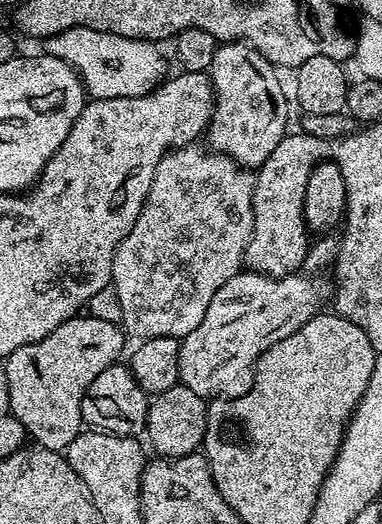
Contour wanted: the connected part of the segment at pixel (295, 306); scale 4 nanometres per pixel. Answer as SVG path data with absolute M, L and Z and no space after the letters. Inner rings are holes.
M304 272L271 278L265 274L236 274L210 300L206 316L186 337L180 339L179 383L207 400L241 398L250 392L256 365L264 353L278 340L286 340L290 332L298 332L306 320L321 313L330 286L320 278L307 278Z

